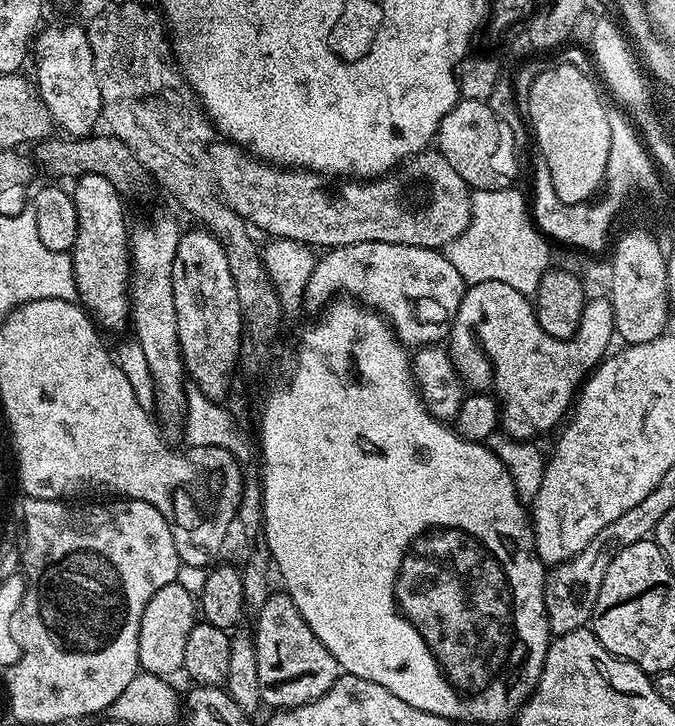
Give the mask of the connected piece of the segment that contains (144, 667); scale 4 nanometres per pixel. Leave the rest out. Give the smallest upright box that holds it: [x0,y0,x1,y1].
[138,584,197,678]

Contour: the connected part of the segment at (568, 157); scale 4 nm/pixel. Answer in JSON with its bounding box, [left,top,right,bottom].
[526,62,610,204]

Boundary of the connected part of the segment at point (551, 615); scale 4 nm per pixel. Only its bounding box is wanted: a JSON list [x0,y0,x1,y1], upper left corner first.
[544,526,620,637]

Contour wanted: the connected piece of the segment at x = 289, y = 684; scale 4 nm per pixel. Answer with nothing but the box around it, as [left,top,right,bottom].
[254,591,342,709]

